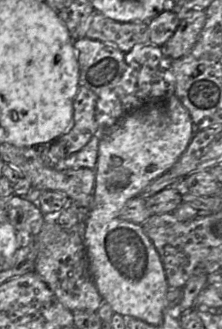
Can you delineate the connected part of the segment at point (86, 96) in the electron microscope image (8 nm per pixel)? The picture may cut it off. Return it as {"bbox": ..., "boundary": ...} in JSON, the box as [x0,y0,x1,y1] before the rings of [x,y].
{"bbox":[51,85,99,160],"boundary":[[[82,85],[73,101],[73,126],[51,143],[51,154],[59,160],[81,150],[93,137],[99,127],[96,120],[97,95]]]}

